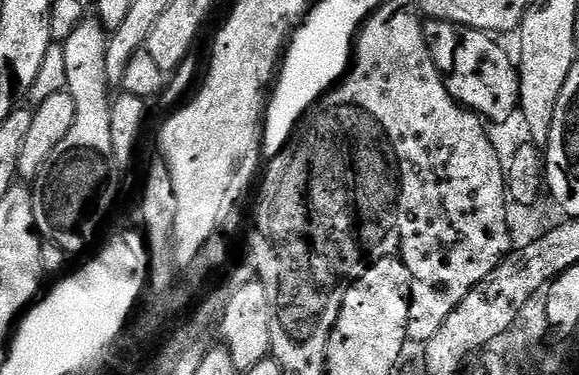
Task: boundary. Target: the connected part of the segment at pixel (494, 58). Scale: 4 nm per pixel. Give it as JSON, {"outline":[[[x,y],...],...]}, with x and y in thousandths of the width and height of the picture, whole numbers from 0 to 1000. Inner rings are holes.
{"outline":[[[736,53],[731,67],[734,112],[744,157],[782,256],[782,267],[829,307],[839,325],[872,323],[896,291],[896,211],[893,173],[879,141],[832,77],[788,67],[777,56]]]}

